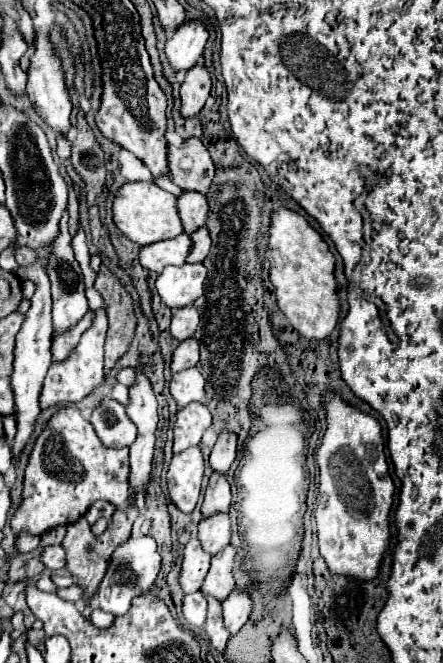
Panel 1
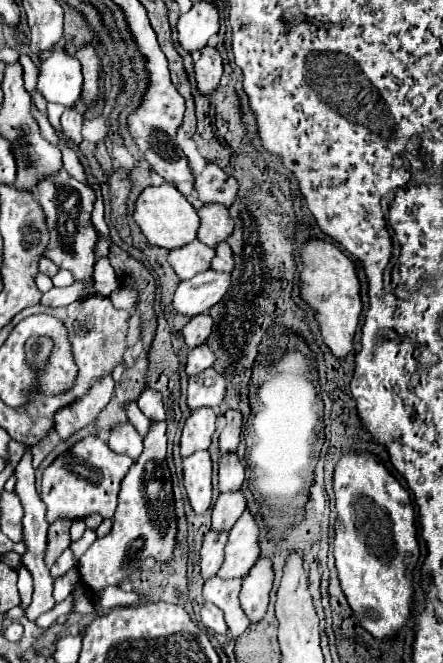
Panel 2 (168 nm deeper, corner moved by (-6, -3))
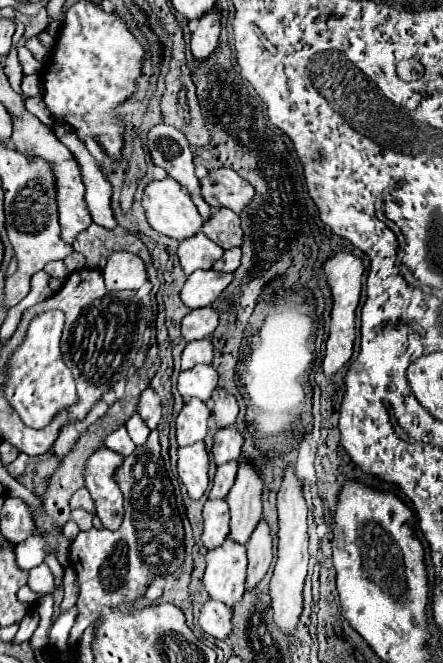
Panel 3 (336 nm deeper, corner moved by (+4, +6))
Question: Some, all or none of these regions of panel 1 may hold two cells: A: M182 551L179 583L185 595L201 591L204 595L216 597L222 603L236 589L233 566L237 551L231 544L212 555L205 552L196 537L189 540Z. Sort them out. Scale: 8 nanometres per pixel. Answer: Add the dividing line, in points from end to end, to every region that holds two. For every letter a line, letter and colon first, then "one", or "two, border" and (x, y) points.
A: two, border (212, 555), (208, 572), (199, 588), (200, 590)

